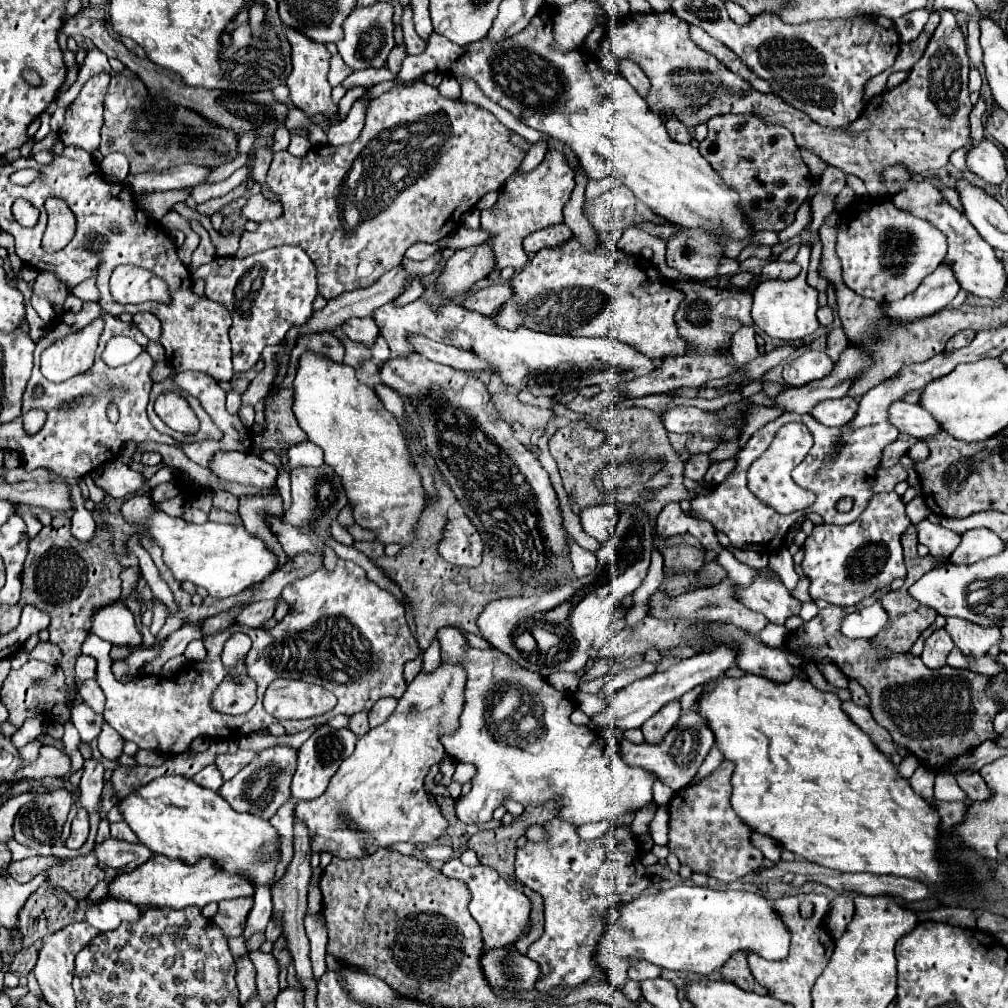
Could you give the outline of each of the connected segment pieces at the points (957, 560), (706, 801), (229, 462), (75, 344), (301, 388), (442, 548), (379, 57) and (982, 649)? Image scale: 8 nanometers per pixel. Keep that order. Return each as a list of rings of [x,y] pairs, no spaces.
[[[975,528],[961,536],[961,544],[949,556],[951,564],[973,564],[989,556],[997,556],[1005,550],[1005,542],[987,528]]]
[[[723,760],[721,766],[713,774],[703,778],[701,782],[677,790],[671,804],[669,804],[669,816],[671,816],[669,818],[669,844],[667,844],[669,852],[675,854],[679,858],[679,862],[683,866],[689,866],[693,872],[713,876],[721,882],[733,882],[733,880],[737,880],[749,872],[755,872],[761,868],[761,862],[763,862],[763,854],[749,842],[749,836],[753,830],[731,808],[731,802],[729,802],[729,798],[731,798],[731,784],[729,784],[731,774],[733,774],[733,764]]]
[[[217,450],[209,462],[209,470],[221,480],[255,488],[269,488],[277,478],[277,468],[273,464],[267,464],[255,454],[243,452]]]
[[[103,316],[87,324],[83,330],[73,332],[61,340],[55,340],[41,354],[41,374],[51,382],[69,380],[93,366],[97,340],[103,332]]]
[[[303,352],[297,364],[293,380],[293,412],[299,426],[309,436],[309,442],[317,444],[325,452],[325,462],[341,476],[345,490],[349,492],[349,504],[355,508],[355,522],[377,534],[381,544],[407,544],[413,540],[413,528],[419,512],[425,506],[423,486],[419,472],[411,466],[411,458],[405,446],[405,438],[391,412],[385,410],[375,390],[357,380],[357,372],[347,364],[335,364],[329,356],[317,352]]]
[[[447,518],[437,550],[439,556],[443,556],[451,564],[477,566],[481,562],[483,540],[469,518]]]
[[[377,2],[373,6],[357,8],[345,22],[343,22],[343,38],[337,40],[337,50],[343,62],[351,70],[365,70],[365,68],[379,68],[385,66],[391,48],[395,46],[393,40],[393,6],[387,2]]]
[[[947,618],[945,630],[951,634],[955,646],[967,656],[983,656],[1001,638],[999,628],[979,626],[961,618]]]

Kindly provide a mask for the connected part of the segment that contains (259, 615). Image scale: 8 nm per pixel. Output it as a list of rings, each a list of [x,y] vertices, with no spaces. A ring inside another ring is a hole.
[[[281,598],[275,600],[261,600],[261,602],[253,602],[249,604],[239,616],[237,616],[237,624],[245,624],[249,628],[263,628],[263,624],[273,618],[277,602]]]

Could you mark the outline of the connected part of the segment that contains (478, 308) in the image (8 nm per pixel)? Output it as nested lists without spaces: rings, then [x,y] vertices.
[[[493,284],[489,288],[483,288],[475,294],[471,294],[463,306],[465,308],[473,308],[475,312],[481,312],[481,314],[487,314],[487,316],[493,316],[495,312],[499,312],[503,308],[503,304],[507,300],[513,298],[513,288],[509,284]]]

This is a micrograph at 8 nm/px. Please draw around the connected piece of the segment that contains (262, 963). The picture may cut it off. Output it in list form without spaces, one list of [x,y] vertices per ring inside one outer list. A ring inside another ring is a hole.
[[[257,950],[257,952],[249,954],[249,960],[253,962],[253,966],[257,970],[257,994],[259,994],[259,1000],[263,1004],[275,1002],[277,992],[281,992],[279,982],[277,982],[279,966],[277,966],[275,958],[271,954],[263,954],[263,952]]]

